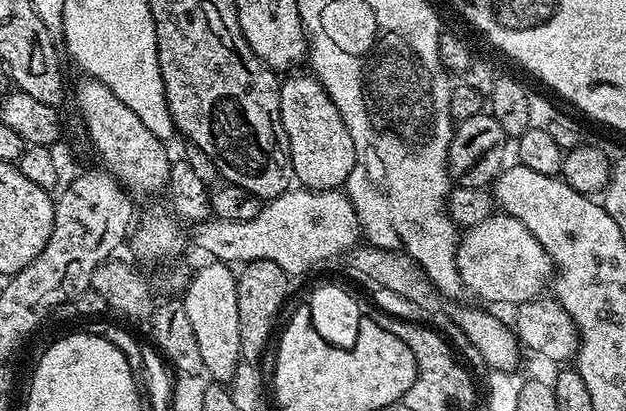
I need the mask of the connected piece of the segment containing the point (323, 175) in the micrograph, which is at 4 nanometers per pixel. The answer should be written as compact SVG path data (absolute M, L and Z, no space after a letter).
M298 74L287 75L281 81L280 102L280 118L288 138L294 180L301 187L315 192L341 189L356 163L356 146L352 142L352 134L348 134L348 126L344 126L340 110L336 110L322 83L310 74L294 75Z

